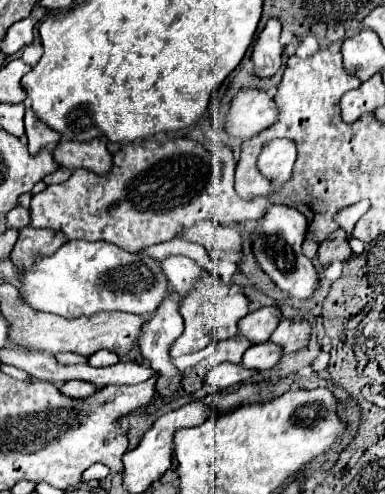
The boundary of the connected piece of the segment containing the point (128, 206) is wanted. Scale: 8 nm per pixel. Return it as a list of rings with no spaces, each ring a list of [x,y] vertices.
[[[154,138],[144,142],[132,142],[122,146],[114,156],[114,168],[106,176],[92,174],[88,170],[74,170],[64,184],[48,186],[44,192],[34,194],[30,202],[30,224],[32,228],[50,228],[62,232],[68,240],[108,240],[130,253],[139,253],[158,242],[172,240],[180,232],[188,230],[196,222],[212,220],[216,224],[240,224],[250,220],[260,220],[274,206],[270,196],[258,196],[254,200],[244,200],[234,190],[234,170],[228,180],[222,176],[222,164],[212,158],[202,142],[190,138],[176,138],[168,142],[158,142]]]

